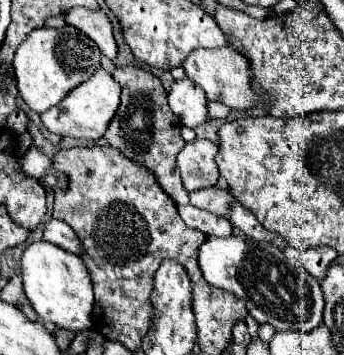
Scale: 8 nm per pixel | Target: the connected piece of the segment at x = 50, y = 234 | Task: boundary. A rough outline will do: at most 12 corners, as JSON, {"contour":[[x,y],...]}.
{"contour":[[64,221],[44,225],[44,241],[70,253],[82,251],[76,233]]}

